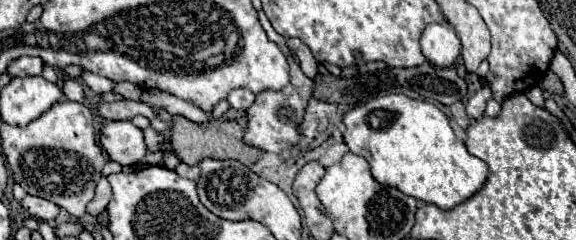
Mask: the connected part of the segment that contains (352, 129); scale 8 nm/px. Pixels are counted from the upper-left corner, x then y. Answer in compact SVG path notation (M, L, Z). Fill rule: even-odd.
M391 93L385 97L375 97L371 99L371 103L351 109L349 113L345 113L343 123L347 127L343 137L345 137L349 151L369 161L371 175L381 185L395 187L403 191L405 195L411 195L425 203L433 203L439 209L453 209L455 205L463 203L465 199L475 195L487 179L487 173L489 173L487 165L479 157L471 155L465 143L455 137L447 115L435 103L411 99L401 93Z

